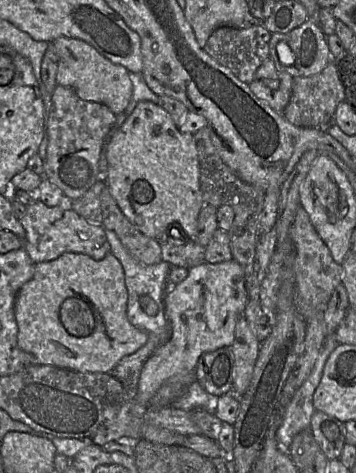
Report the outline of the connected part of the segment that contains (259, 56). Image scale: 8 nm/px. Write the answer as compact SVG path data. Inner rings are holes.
M262 23L245 29L224 26L212 32L203 49L221 66L229 69L240 81L249 84L256 70L266 59L270 58L270 38L271 33Z

